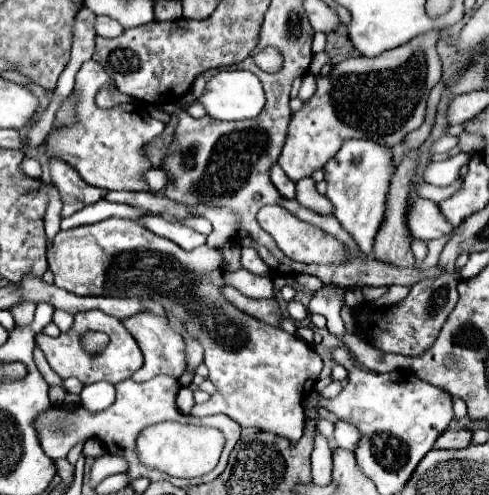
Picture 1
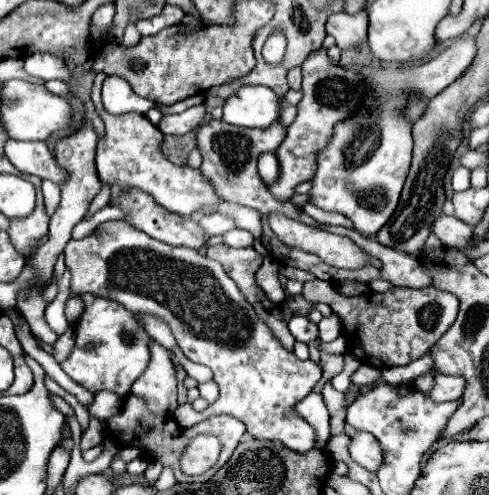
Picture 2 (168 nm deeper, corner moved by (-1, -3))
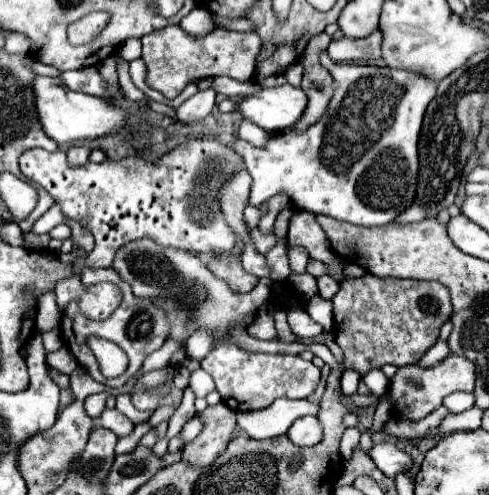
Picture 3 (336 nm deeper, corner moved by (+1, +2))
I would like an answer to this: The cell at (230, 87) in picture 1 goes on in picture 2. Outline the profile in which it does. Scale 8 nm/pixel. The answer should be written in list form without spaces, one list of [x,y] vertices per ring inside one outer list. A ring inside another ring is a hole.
[[[244,85],[224,101],[222,119],[238,127],[268,127],[278,119],[280,101],[264,85]]]

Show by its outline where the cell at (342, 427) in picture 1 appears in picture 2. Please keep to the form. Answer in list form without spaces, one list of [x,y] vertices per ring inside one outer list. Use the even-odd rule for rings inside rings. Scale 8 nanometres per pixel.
[[[356,433],[348,445],[350,457],[366,467],[368,471],[376,471],[380,467],[380,445],[370,433]]]

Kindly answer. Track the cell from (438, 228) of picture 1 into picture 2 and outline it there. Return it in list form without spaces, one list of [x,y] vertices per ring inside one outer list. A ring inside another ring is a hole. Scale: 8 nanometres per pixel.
[[[440,215],[434,225],[432,225],[432,233],[448,247],[464,247],[468,245],[468,237],[472,237],[472,229],[470,225],[462,223],[456,217],[450,215]]]

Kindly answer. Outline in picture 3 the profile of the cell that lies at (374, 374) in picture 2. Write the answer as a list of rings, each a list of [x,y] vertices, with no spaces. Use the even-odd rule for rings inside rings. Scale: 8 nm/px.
[[[370,370],[362,380],[366,382],[366,386],[374,396],[384,396],[388,390],[388,378],[384,376],[382,370]]]

